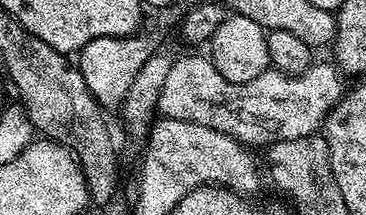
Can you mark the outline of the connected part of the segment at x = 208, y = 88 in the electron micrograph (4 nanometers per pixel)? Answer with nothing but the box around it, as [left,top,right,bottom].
[156,57,346,148]

